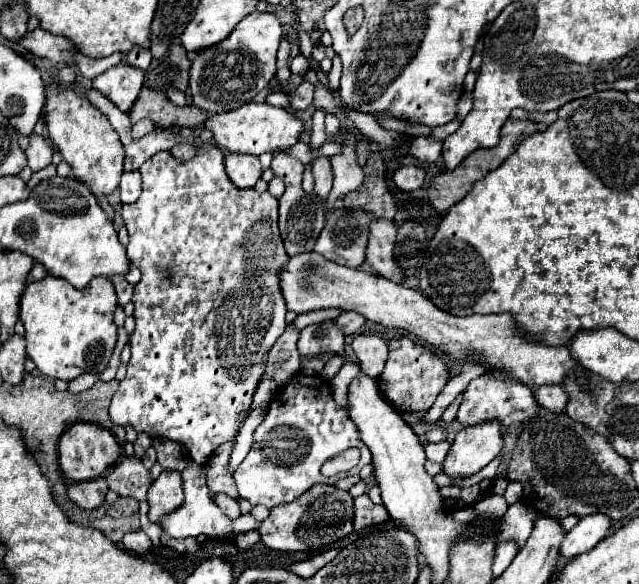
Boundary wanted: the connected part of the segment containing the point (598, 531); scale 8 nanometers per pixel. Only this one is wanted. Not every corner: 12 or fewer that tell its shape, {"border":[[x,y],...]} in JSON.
{"border":[[583,517],[561,541],[559,555],[573,559],[607,537],[611,519]]}

